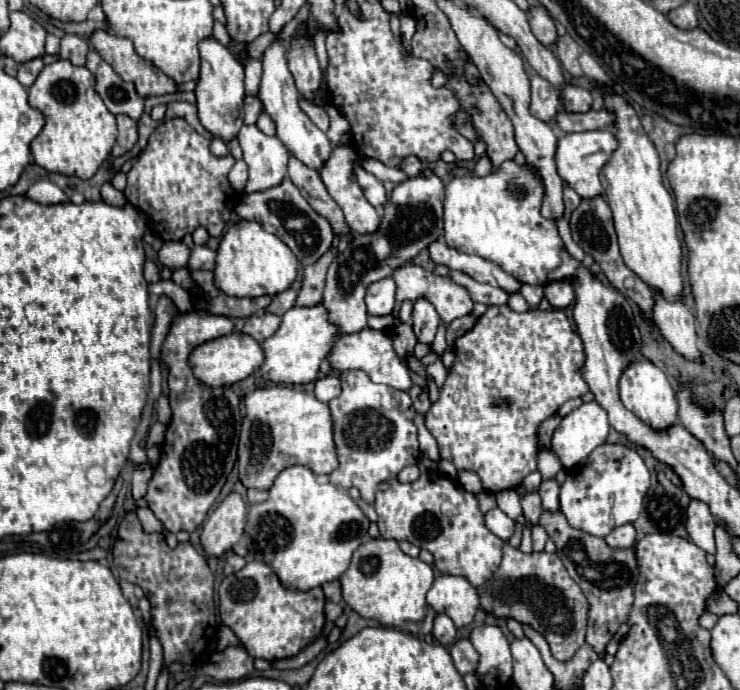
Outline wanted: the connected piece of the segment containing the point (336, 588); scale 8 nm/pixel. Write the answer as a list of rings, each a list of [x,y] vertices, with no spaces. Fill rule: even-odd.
[[[327,582],[323,584],[323,592],[325,592],[325,598],[339,604],[341,602],[341,586],[339,582]]]

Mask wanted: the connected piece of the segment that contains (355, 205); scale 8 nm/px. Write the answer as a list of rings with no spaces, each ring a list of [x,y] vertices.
[[[339,146],[339,148],[333,150],[331,158],[325,162],[325,166],[321,170],[321,180],[327,188],[327,192],[331,194],[331,198],[341,206],[341,210],[345,214],[345,220],[347,220],[349,228],[353,230],[353,234],[373,234],[379,228],[379,214],[367,202],[367,198],[363,196],[359,184],[355,182],[355,176],[353,176],[353,166],[355,164],[359,164],[359,156],[351,148]]]

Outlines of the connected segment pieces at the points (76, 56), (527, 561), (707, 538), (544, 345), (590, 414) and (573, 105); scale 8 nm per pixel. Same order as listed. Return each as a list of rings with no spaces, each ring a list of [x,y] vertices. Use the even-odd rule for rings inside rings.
[[[65,34],[61,38],[61,52],[59,56],[69,60],[73,66],[85,66],[85,58],[89,52],[87,40],[75,36],[75,34]]]
[[[509,542],[503,544],[503,562],[499,570],[487,580],[487,586],[477,588],[479,606],[499,618],[499,620],[517,620],[537,630],[551,648],[551,654],[565,662],[569,660],[579,646],[585,644],[585,626],[589,602],[579,590],[577,582],[567,574],[563,562],[557,554],[531,552],[525,554],[519,548],[513,548]]]
[[[691,500],[687,508],[687,522],[685,530],[689,534],[689,540],[703,548],[709,554],[715,554],[715,518],[709,512],[709,506],[701,500]]]
[[[489,306],[475,326],[457,338],[455,362],[439,392],[439,400],[431,404],[425,416],[427,430],[437,440],[441,458],[453,462],[457,470],[479,474],[483,490],[491,494],[519,488],[523,478],[537,470],[537,430],[541,422],[553,416],[569,398],[589,392],[579,372],[583,358],[583,342],[563,310],[527,310],[519,314],[509,306]]]
[[[587,402],[577,410],[573,410],[571,414],[567,414],[561,420],[561,424],[555,428],[551,436],[551,452],[561,460],[563,468],[571,468],[583,458],[587,458],[599,444],[607,442],[607,434],[609,434],[607,412],[597,402]]]
[[[567,84],[561,92],[561,104],[567,112],[589,112],[591,110],[591,92],[573,84]]]

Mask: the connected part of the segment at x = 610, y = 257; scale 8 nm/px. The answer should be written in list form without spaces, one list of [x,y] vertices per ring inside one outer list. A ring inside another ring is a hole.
[[[603,196],[591,198],[591,200],[581,200],[581,204],[571,214],[571,234],[573,234],[573,240],[583,248],[583,252],[591,254],[593,260],[601,266],[601,270],[607,276],[607,280],[611,282],[611,286],[617,288],[619,292],[627,294],[631,300],[635,300],[639,304],[639,308],[643,310],[643,316],[651,318],[651,306],[653,306],[651,288],[633,270],[629,270],[625,266],[625,262],[623,262],[621,254],[619,254],[619,246],[617,246],[611,208],[609,208],[609,204],[607,204],[607,200]]]

